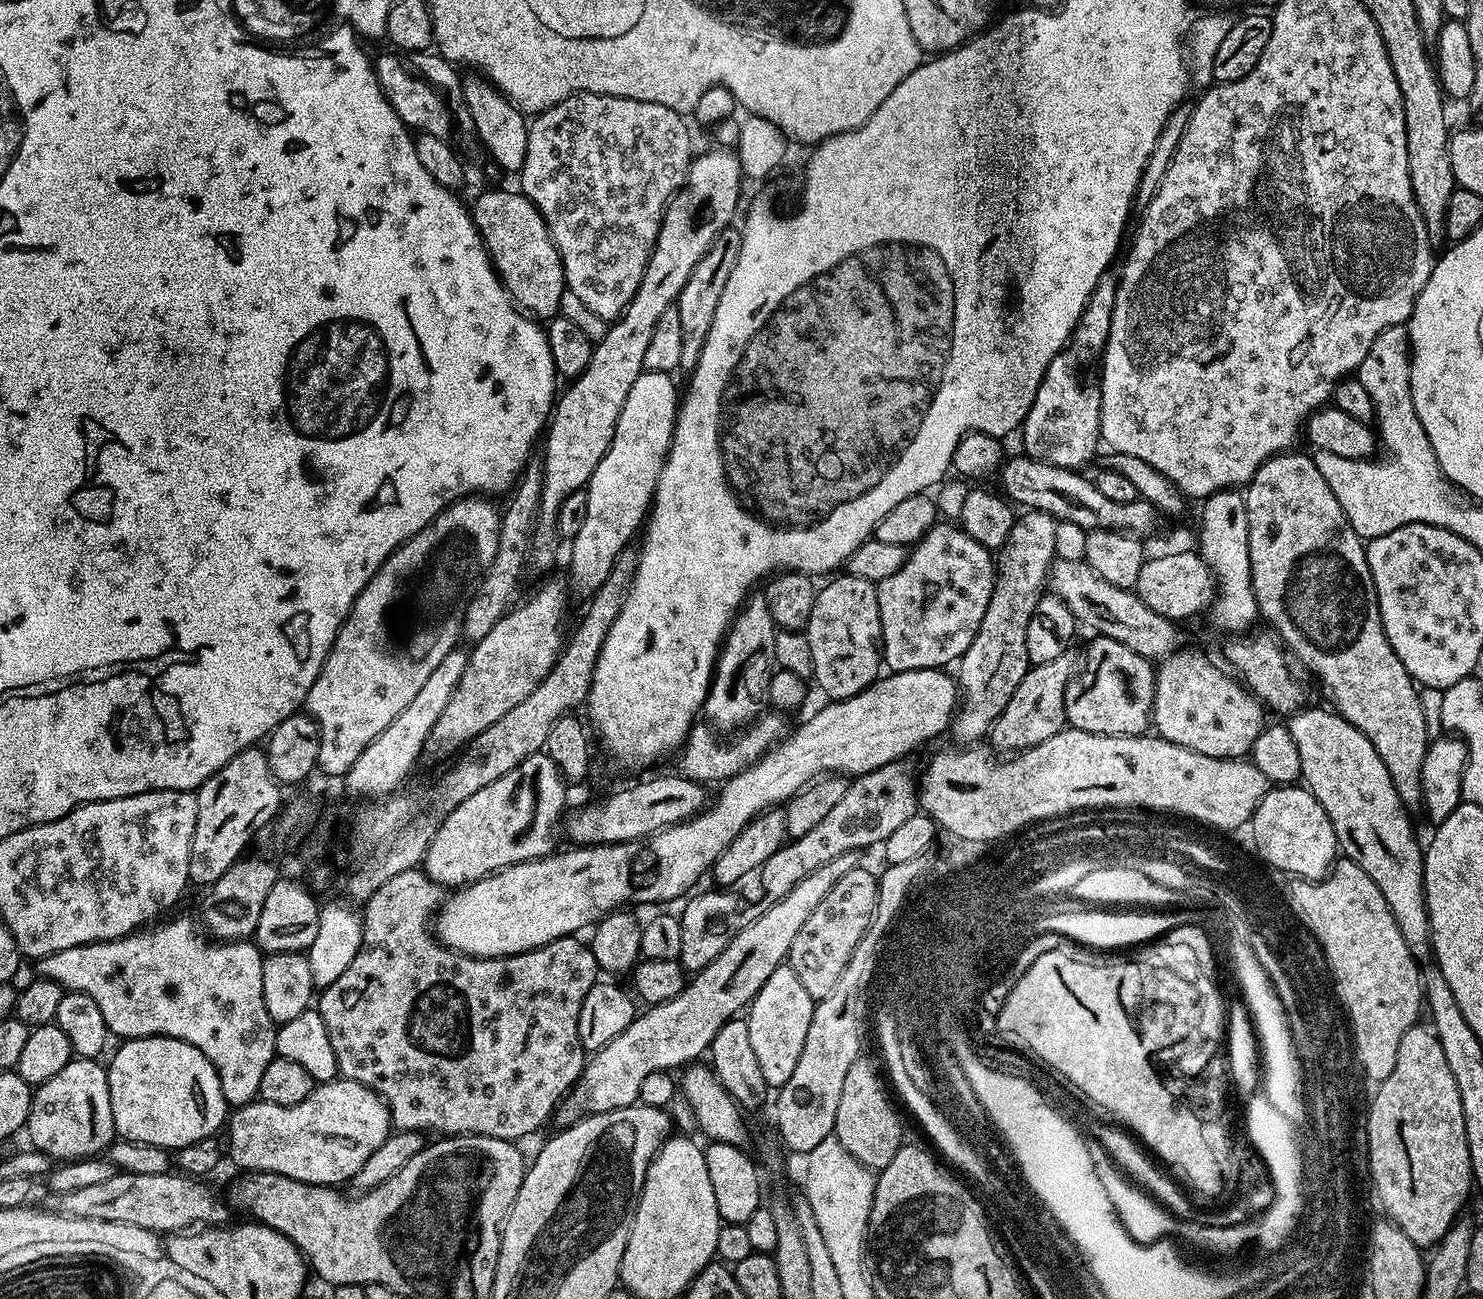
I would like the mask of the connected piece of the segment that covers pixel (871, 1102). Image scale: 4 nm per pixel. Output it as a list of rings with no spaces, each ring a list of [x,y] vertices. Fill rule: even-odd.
[[[861,1058],[850,1066],[842,1085],[842,1098],[838,1101],[836,1130],[834,1139],[867,1168],[879,1170],[890,1166],[890,1158],[900,1155],[904,1128],[900,1116],[892,1109],[888,1096],[884,1093],[885,1081],[880,1081],[876,1068],[867,1058]]]

